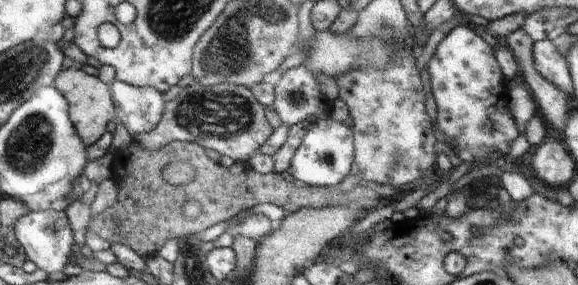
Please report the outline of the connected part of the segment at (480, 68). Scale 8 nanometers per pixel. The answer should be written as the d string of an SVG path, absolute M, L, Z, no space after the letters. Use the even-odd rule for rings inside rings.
M462 22L447 31L426 66L430 70L430 95L437 106L437 126L450 141L456 156L462 162L472 164L467 175L454 182L451 192L462 190L486 176L501 177L504 172L490 160L490 152L496 150L508 160L511 144L520 136L520 130L514 124L508 108L506 76L502 76L502 72L498 70L499 61L494 58L494 53L490 44L476 34L469 24ZM498 80L502 82L502 88L498 88ZM500 90L502 98L498 102Z

